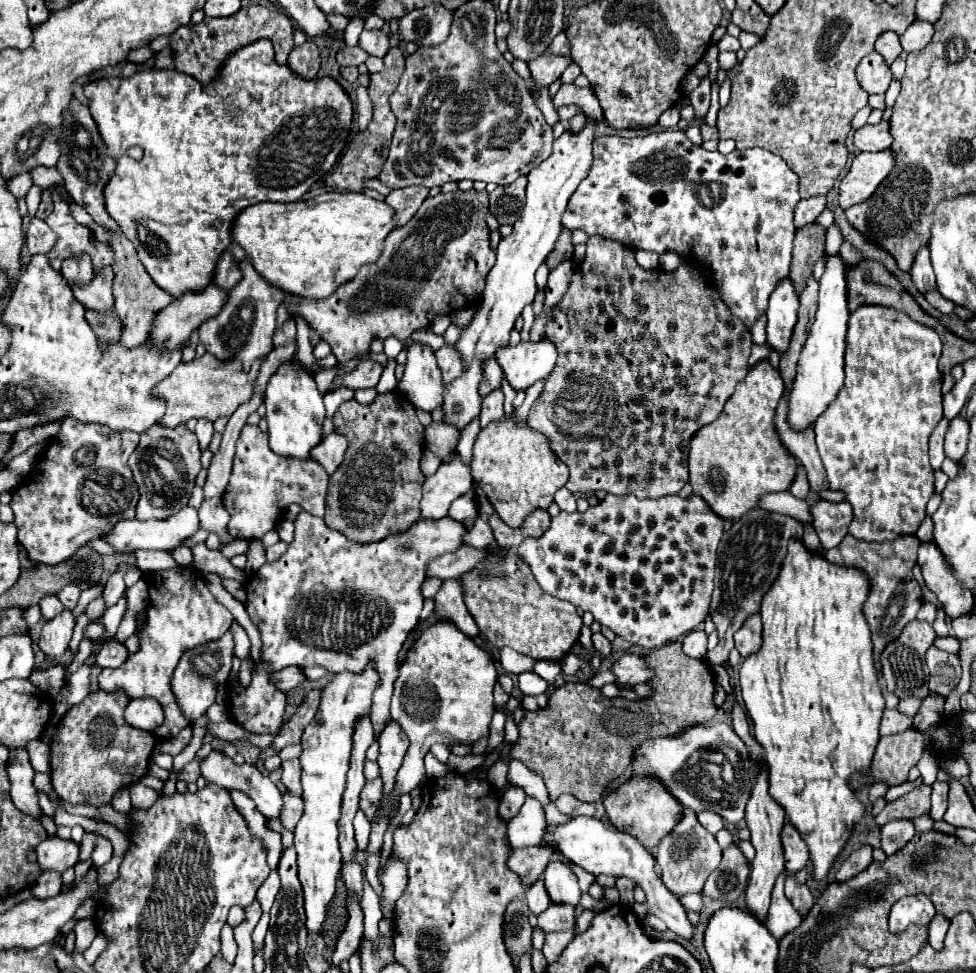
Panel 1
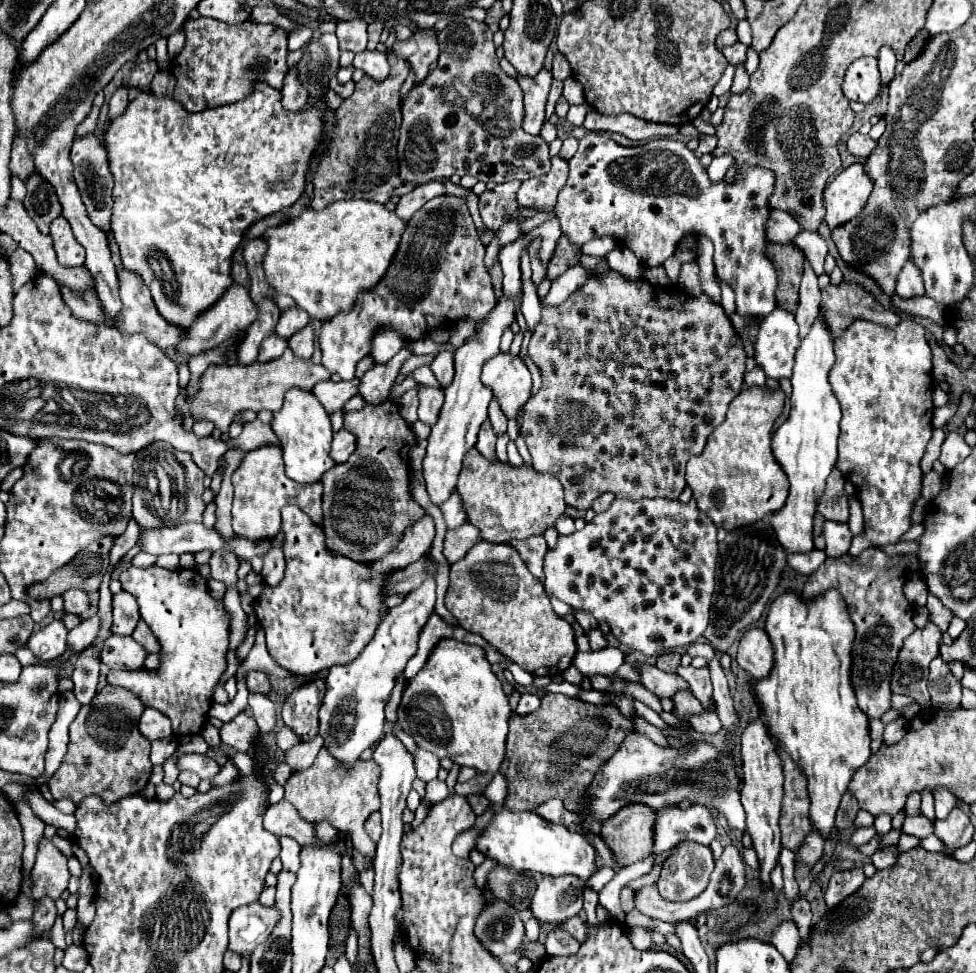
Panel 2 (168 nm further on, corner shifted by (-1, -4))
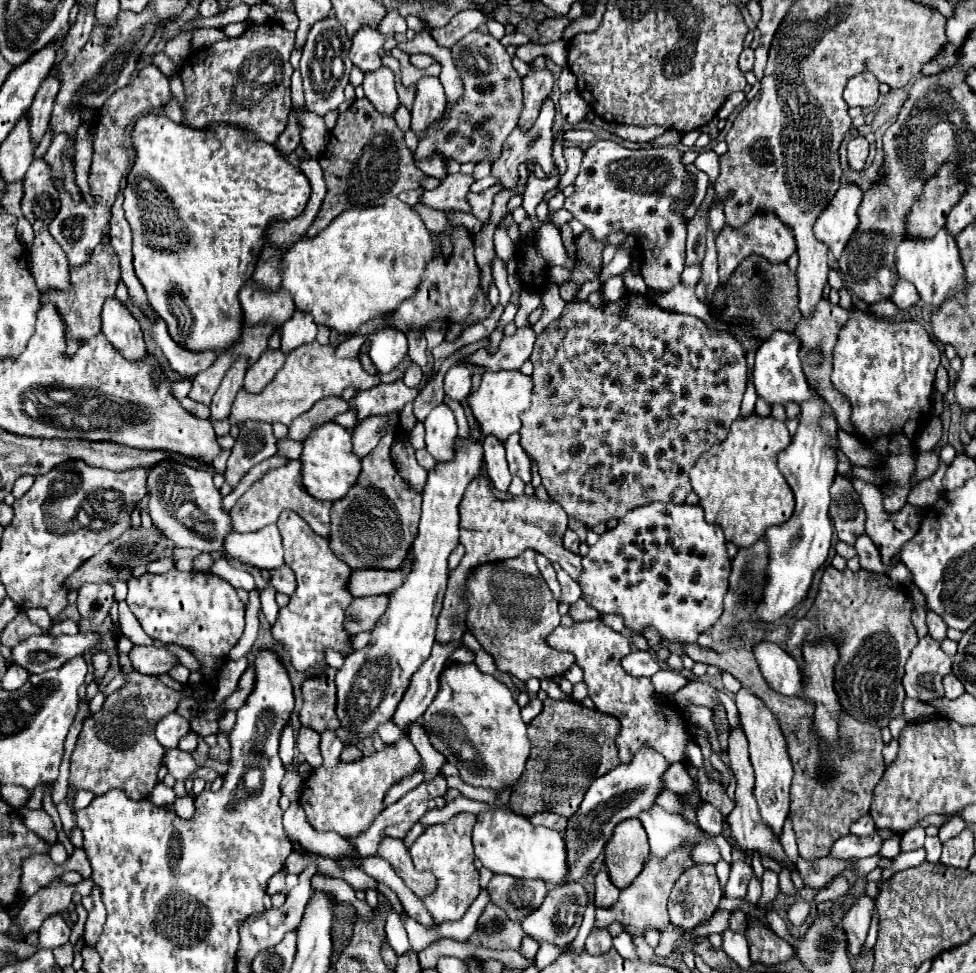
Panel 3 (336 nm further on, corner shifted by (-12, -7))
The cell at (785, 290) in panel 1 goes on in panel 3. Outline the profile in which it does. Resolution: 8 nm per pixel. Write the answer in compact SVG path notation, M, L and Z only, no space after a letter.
M772 332L772 336L762 342L754 362L754 386L758 396L770 404L786 404L790 400L804 402L810 398L808 382L800 362L800 338L794 336L794 332Z

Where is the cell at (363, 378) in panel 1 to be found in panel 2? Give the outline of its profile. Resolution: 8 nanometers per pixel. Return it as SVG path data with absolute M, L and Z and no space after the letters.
M351 379L351 381L323 381L319 385L315 385L315 389L311 391L321 405L325 407L327 413L335 413L341 411L343 405L357 395L357 387L359 387L359 379Z

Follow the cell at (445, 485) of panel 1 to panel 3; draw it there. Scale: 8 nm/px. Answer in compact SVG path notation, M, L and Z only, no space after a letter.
M406 560L402 568L396 570L352 570L350 578L350 592L360 596L374 596L374 594L390 594L404 582L404 576L412 568L412 560Z

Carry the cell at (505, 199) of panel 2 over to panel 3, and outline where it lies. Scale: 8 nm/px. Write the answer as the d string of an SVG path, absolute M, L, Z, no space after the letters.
M498 184L480 192L480 194L468 194L468 202L472 204L472 212L478 220L482 222L488 222L490 220L490 212L492 212L492 206L494 206L494 196L500 194L504 188L500 188Z

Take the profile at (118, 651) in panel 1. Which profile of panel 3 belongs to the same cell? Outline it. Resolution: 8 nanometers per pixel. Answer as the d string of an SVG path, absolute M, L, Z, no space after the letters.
M134 646L128 658L136 672L150 676L166 674L172 666L178 664L178 660L166 648L156 648L156 646Z

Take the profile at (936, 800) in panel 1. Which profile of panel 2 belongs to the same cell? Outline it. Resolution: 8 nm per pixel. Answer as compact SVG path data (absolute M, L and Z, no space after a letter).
M923 815L905 817L901 831L907 833L907 835L913 835L913 837L927 837L927 835L933 833L933 823L927 817L923 817Z

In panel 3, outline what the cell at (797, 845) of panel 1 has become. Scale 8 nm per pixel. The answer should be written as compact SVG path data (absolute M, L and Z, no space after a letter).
M848 834L848 836L842 836L840 840L836 840L832 844L832 852L830 856L832 858L866 858L866 856L874 856L880 852L882 848L882 838L880 834L874 834L874 836L854 836L854 834Z

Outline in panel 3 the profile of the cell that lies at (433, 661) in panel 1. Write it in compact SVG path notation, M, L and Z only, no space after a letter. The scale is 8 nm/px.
M454 662L442 672L438 694L422 714L422 720L432 746L460 770L460 778L466 784L500 792L504 786L516 784L524 772L530 740L520 718L520 706L502 682L480 672L474 662Z

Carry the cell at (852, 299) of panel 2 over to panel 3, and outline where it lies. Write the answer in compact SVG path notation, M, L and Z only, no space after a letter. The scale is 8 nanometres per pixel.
M822 298L820 304L816 306L812 318L802 318L800 324L796 326L796 336L802 340L802 350L800 350L800 360L802 360L802 368L804 368L804 374L808 378L808 384L814 384L814 388L826 398L826 402L832 406L832 410L836 412L838 416L838 422L840 422L840 428L846 430L846 432L854 432L850 428L850 404L848 400L832 386L830 382L830 374L832 374L832 358L834 358L834 346L836 346L836 340L838 340L838 334L840 334L840 328L848 322L848 318L852 316L854 308L842 308L838 304L832 304L830 300Z

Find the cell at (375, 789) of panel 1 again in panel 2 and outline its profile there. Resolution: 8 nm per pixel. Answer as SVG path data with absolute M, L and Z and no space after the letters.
M379 811L373 813L373 817L369 817L369 821L365 823L365 829L367 829L369 837L377 843L381 837L381 815L379 815Z

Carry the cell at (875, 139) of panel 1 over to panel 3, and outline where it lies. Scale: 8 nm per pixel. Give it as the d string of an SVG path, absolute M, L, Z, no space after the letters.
M858 136L848 144L848 164L852 170L862 170L868 158L868 140Z

